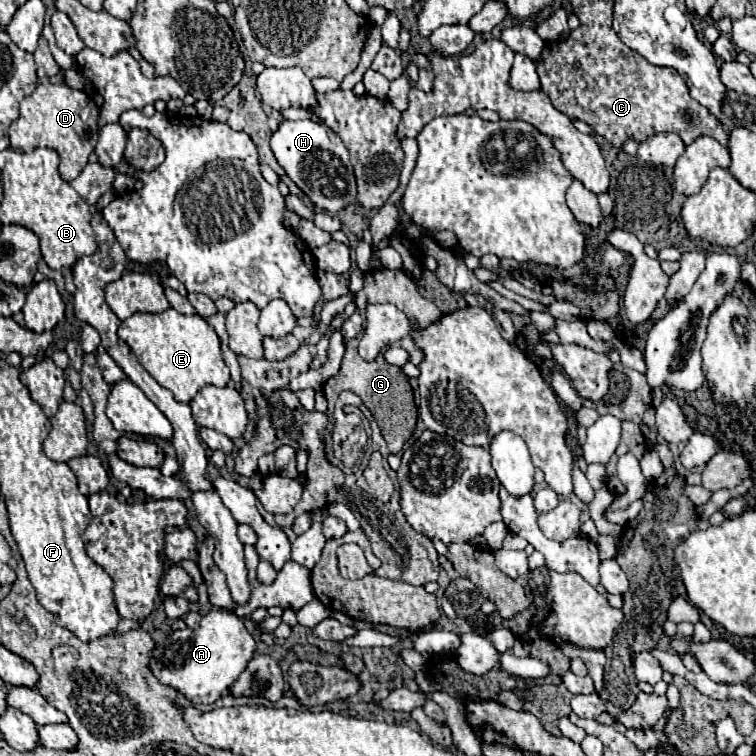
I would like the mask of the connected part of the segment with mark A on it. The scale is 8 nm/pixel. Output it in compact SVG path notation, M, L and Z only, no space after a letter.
M212 608L202 616L198 630L176 630L164 642L156 644L150 668L156 678L186 694L192 704L212 704L230 690L232 682L246 670L256 652L256 640L244 626L244 620L234 610Z

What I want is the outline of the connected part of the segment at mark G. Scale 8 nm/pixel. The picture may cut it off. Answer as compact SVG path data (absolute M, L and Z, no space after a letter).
M362 330L354 340L350 340L346 344L346 354L344 354L340 372L336 376L332 376L324 384L324 396L326 396L328 402L326 415L329 415L330 420L324 432L324 440L325 442L330 441L331 431L334 428L333 412L336 400L338 400L338 394L344 392L344 390L352 390L352 392L356 392L362 398L366 408L376 418L376 422L378 422L378 426L382 430L382 436L384 436L384 440L388 444L388 450L392 454L398 454L398 452L402 452L402 446L408 442L408 438L412 436L412 432L416 428L418 410L416 410L416 404L414 404L414 392L412 392L408 376L402 372L402 368L388 364L382 354L374 362L364 362L360 358L356 346L358 346L363 333L364 331Z

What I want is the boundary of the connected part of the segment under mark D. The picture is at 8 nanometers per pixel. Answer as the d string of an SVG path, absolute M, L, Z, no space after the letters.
M38 84L36 90L20 102L20 118L10 126L10 148L16 152L32 152L36 146L54 148L60 154L60 174L64 180L74 180L88 164L88 156L98 142L98 116L96 102L82 90L62 84Z

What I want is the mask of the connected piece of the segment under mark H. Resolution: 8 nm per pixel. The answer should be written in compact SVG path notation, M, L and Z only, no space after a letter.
M284 120L272 134L270 148L278 164L318 208L326 212L338 212L356 200L356 180L348 148L326 124L314 120Z

